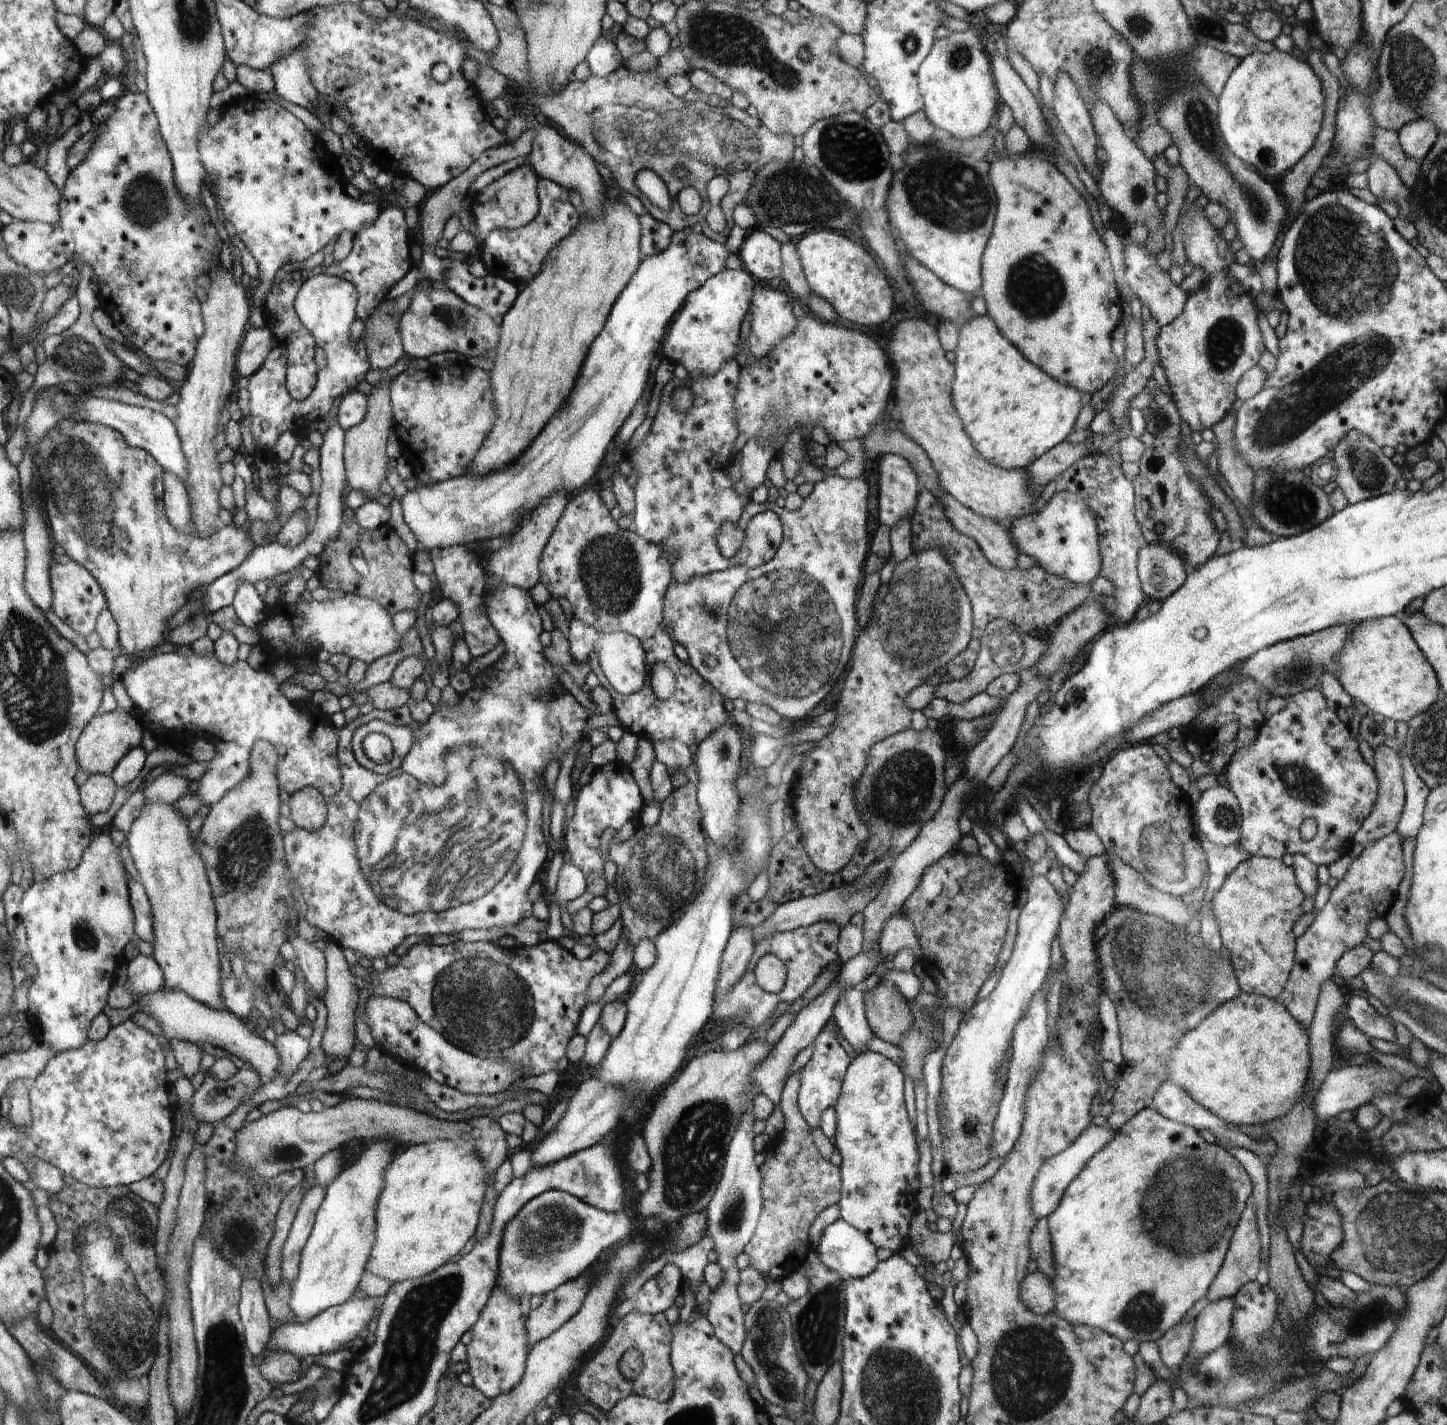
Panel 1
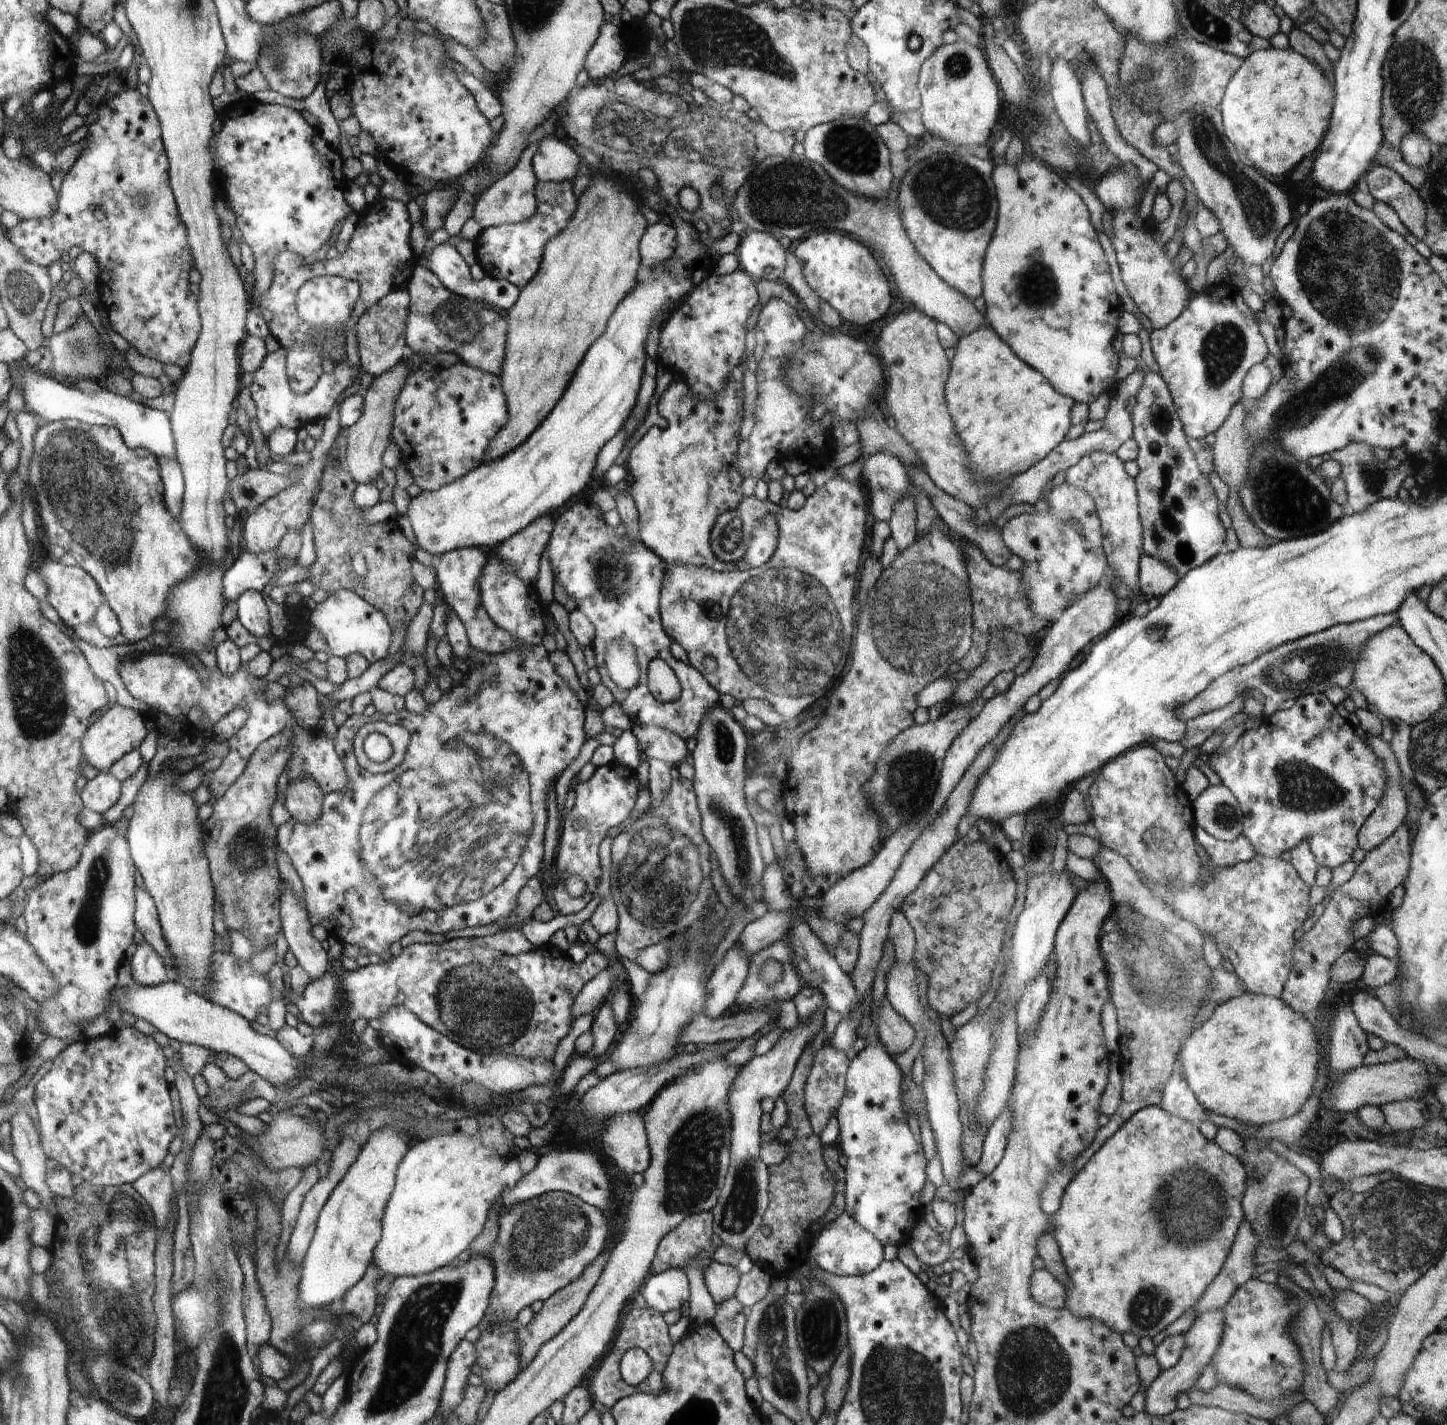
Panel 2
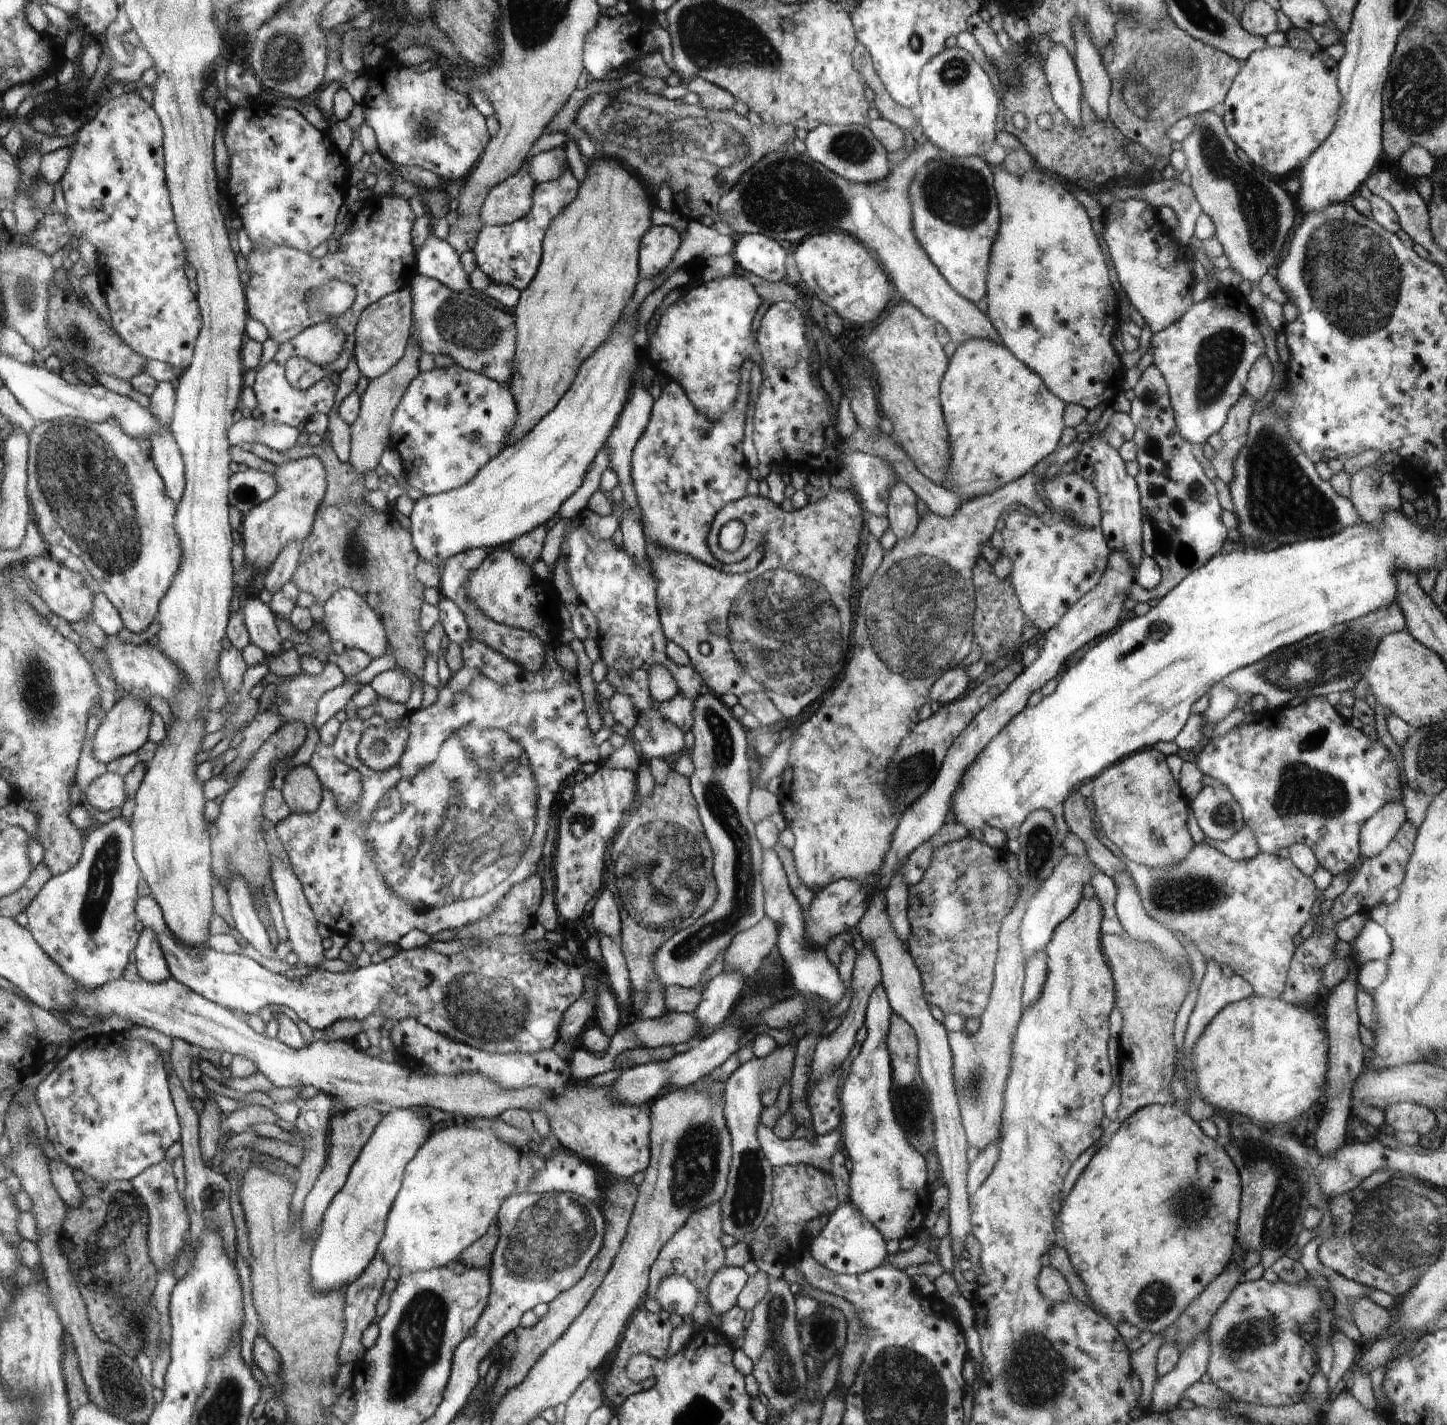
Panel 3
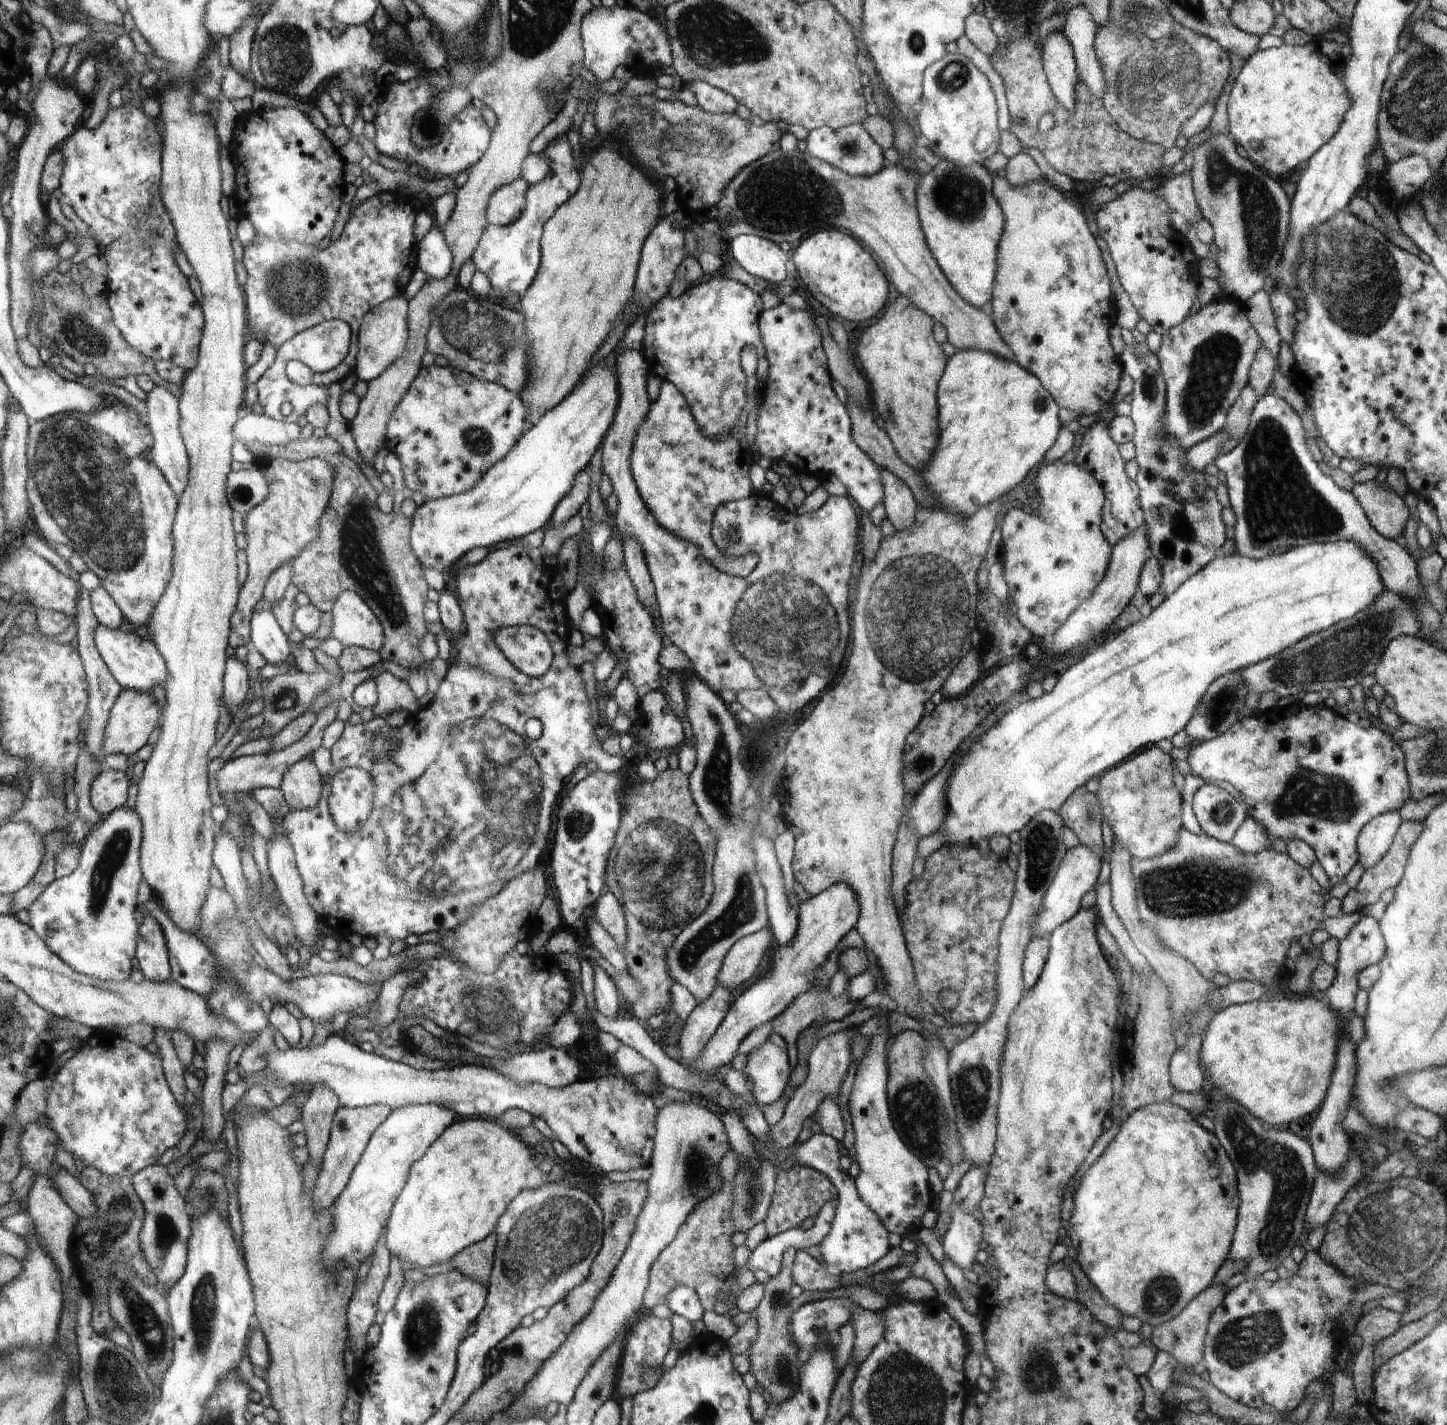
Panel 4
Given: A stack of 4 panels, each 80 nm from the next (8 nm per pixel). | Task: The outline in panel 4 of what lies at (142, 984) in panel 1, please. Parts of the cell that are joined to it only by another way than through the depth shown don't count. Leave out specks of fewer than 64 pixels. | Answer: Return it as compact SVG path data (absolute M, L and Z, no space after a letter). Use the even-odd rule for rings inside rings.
M154 915L145 917L141 925L139 967L148 980L166 982L171 976L167 938Z

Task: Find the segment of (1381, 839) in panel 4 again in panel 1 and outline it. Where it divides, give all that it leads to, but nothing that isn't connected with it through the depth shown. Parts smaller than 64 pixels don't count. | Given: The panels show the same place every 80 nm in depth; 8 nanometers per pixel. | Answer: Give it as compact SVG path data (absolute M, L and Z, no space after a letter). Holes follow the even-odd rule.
M1380 745L1373 748L1374 751L1374 770L1378 779L1377 799L1374 803L1372 812L1366 817L1360 830L1353 838L1356 844L1367 847L1377 840L1392 834L1397 830L1397 824L1400 820L1404 805L1405 805L1405 784L1403 779L1403 766L1401 758L1395 749L1387 745Z

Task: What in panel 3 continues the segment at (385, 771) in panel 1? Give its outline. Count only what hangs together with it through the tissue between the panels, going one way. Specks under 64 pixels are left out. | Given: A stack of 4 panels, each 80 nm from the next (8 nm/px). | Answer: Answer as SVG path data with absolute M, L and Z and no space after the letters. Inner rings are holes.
M401 725L395 730L368 728L359 742L359 757L372 767L372 770L390 769L391 766L399 764L404 749L407 748L409 736L409 730Z

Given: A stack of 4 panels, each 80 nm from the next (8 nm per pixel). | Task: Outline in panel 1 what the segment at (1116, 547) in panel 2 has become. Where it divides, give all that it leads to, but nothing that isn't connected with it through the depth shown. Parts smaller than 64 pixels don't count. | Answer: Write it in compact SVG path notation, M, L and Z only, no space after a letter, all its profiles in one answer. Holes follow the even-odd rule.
M1086 455L1079 458L1070 468L1067 468L1056 479L1056 491L1077 492L1087 503L1097 524L1099 534L1099 547L1102 557L1101 571L1099 574L1106 577L1116 588L1116 611L1113 613L1113 622L1126 624L1135 620L1136 612L1140 606L1147 602L1145 594L1141 589L1141 582L1137 573L1137 562L1140 549L1146 546L1139 522L1135 515L1134 487L1133 481L1127 479L1121 471L1120 460L1114 460L1107 455Z

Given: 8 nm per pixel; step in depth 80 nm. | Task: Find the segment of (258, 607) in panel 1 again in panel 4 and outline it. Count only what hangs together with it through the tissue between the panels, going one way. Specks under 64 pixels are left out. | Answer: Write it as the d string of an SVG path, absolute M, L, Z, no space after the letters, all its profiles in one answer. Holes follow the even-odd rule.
M266 608L251 616L250 645L272 666L280 666L290 658L290 643L286 632L271 610Z

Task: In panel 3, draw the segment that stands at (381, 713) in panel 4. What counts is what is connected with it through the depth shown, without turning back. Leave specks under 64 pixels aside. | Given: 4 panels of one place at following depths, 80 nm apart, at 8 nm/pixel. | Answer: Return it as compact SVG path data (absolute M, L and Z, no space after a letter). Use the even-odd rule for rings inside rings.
M388 670L377 674L369 683L382 699L405 704L411 697L413 682L404 674L404 670Z

